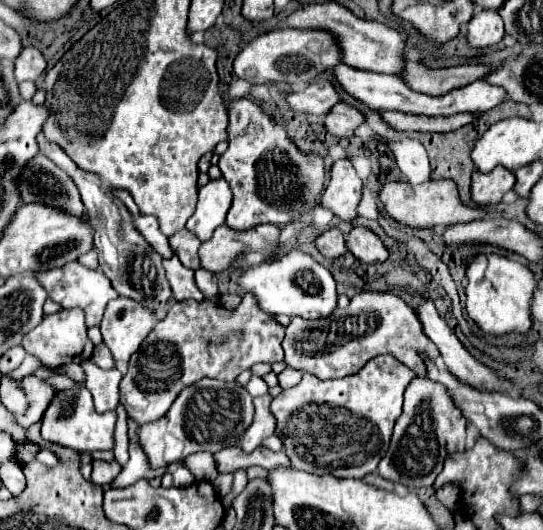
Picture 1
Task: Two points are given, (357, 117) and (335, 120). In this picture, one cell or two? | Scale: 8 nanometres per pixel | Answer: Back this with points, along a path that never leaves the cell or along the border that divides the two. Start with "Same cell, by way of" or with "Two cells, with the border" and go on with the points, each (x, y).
Same cell, by way of (346, 124)

